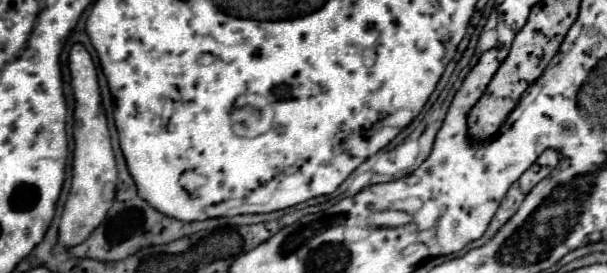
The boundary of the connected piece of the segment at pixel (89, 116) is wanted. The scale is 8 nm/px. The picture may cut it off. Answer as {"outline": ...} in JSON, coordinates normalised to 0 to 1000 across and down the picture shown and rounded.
{"outline":[[[122,158],[112,201],[112,253],[119,275],[119,333],[125,363],[122,436],[132,465],[122,473],[122,560],[119,560],[119,685],[105,744],[99,802],[99,897],[119,905],[138,883],[165,810],[171,810],[178,766],[185,758],[185,722],[191,714],[191,590],[181,531],[181,487],[175,458],[175,421],[165,377],[165,326],[158,289],[158,245],[138,165]]]}

